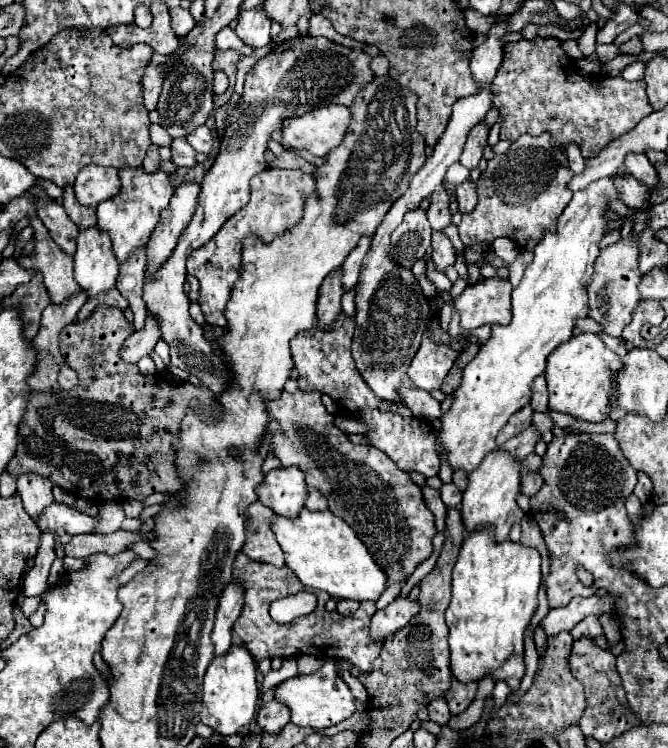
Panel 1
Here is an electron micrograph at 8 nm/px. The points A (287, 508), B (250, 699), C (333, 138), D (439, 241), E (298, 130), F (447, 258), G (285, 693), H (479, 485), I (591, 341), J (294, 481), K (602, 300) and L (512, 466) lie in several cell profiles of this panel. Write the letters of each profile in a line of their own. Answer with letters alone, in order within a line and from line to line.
A J
B
C E
D F
G
H L
I
K

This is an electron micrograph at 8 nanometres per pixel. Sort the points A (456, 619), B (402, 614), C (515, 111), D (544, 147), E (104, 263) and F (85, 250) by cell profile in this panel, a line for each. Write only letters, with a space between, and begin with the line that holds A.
A
B
C
D
E F

